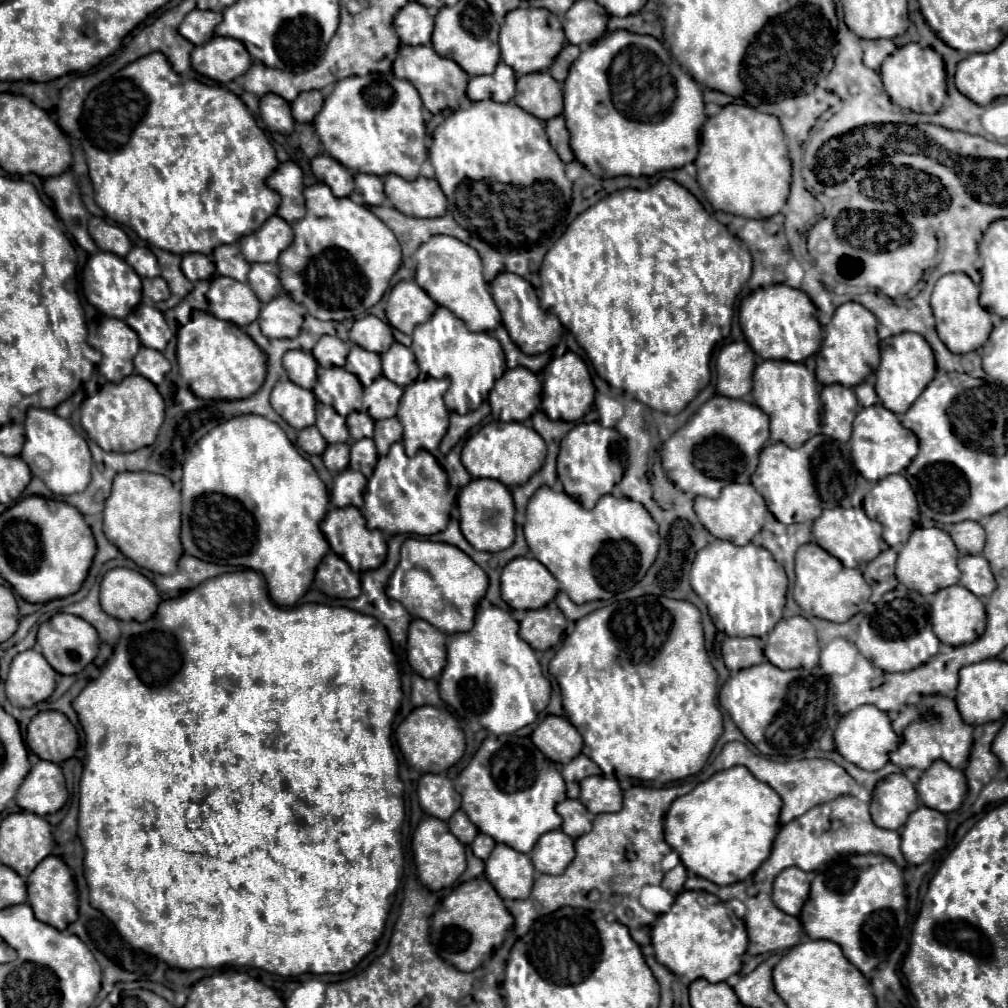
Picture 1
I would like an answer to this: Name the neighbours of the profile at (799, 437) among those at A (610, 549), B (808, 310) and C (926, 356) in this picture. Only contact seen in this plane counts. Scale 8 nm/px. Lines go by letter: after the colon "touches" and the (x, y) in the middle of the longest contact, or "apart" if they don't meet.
A: apart
B: touches (781, 359)
C: apart

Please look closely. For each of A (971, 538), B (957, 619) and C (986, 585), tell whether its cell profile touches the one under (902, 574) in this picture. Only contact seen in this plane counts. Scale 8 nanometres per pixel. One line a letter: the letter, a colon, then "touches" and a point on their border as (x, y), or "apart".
A: touches (954, 544)
B: touches (943, 588)
C: touches (959, 569)

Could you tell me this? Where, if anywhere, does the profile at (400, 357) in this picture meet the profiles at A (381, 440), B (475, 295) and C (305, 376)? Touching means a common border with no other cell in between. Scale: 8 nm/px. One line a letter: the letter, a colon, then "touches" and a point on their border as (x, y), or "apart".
A: apart
B: apart
C: apart

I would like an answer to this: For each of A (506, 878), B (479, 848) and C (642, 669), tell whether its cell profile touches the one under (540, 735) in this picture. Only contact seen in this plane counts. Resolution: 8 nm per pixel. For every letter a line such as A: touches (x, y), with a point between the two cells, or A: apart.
A: apart
B: apart
C: touches (574, 727)

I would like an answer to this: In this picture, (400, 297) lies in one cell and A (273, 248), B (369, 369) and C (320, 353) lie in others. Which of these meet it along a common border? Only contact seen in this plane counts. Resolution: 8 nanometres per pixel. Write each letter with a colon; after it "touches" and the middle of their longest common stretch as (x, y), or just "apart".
A: apart
B: apart
C: apart

